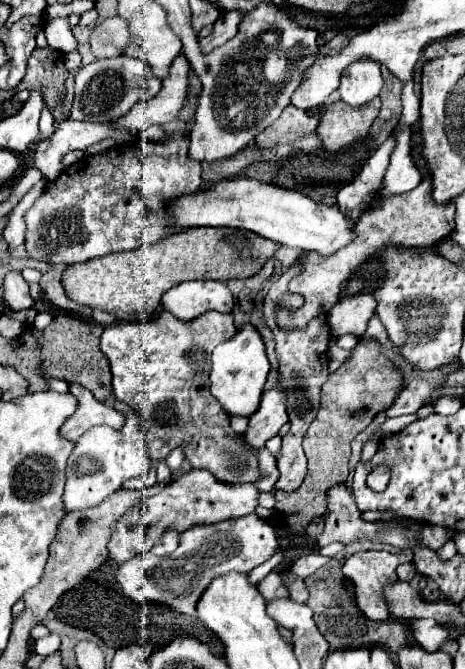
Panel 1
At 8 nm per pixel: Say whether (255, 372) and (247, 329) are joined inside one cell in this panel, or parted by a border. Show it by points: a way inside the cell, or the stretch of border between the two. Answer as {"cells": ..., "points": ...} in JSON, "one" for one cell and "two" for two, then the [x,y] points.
{"cells":"one","points":[[255,365]]}

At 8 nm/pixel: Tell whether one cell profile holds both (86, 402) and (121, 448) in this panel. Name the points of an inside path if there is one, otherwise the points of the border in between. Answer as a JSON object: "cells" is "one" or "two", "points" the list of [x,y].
{"cells":"two","points":[[75,443],[86,432],[88,432],[88,430],[91,430],[96,426],[109,426],[110,428],[120,431]]}

